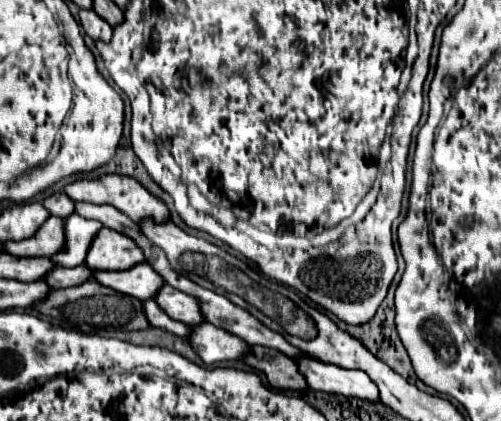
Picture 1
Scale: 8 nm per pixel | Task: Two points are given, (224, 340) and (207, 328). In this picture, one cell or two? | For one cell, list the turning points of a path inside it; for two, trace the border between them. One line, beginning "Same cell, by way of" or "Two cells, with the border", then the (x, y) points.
Same cell, by way of (216, 335)

